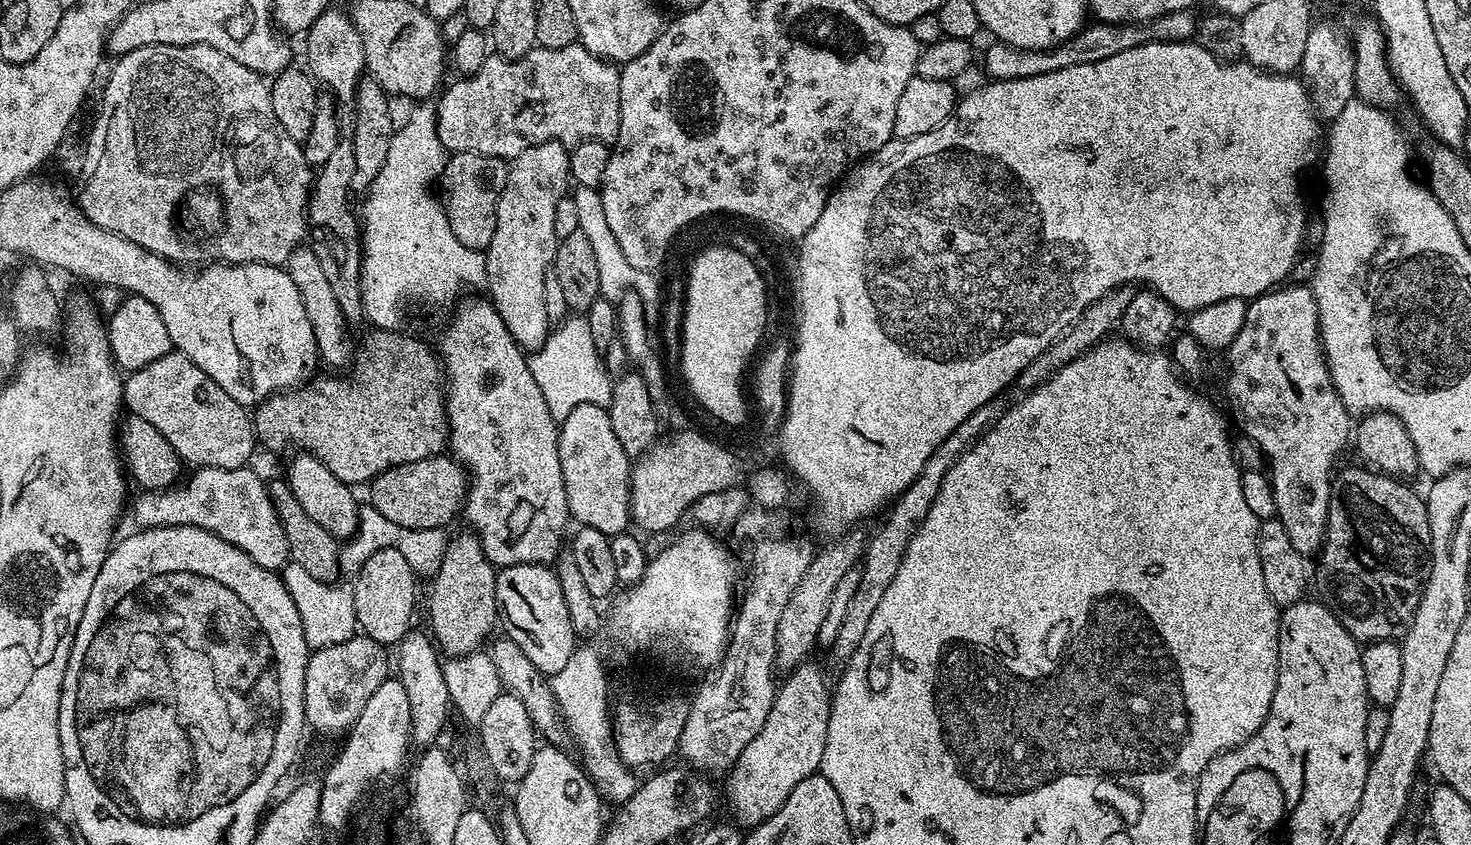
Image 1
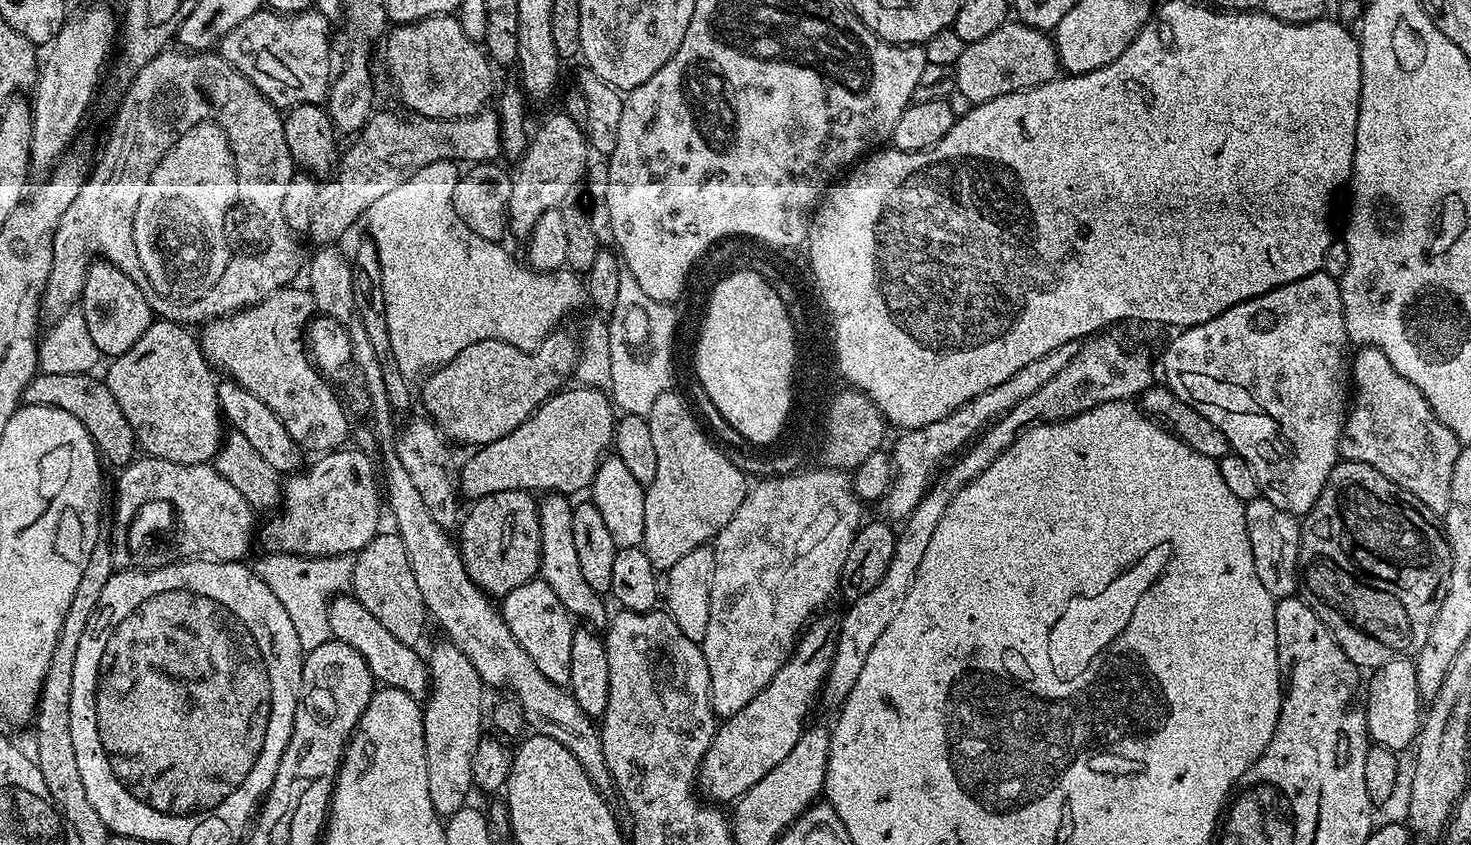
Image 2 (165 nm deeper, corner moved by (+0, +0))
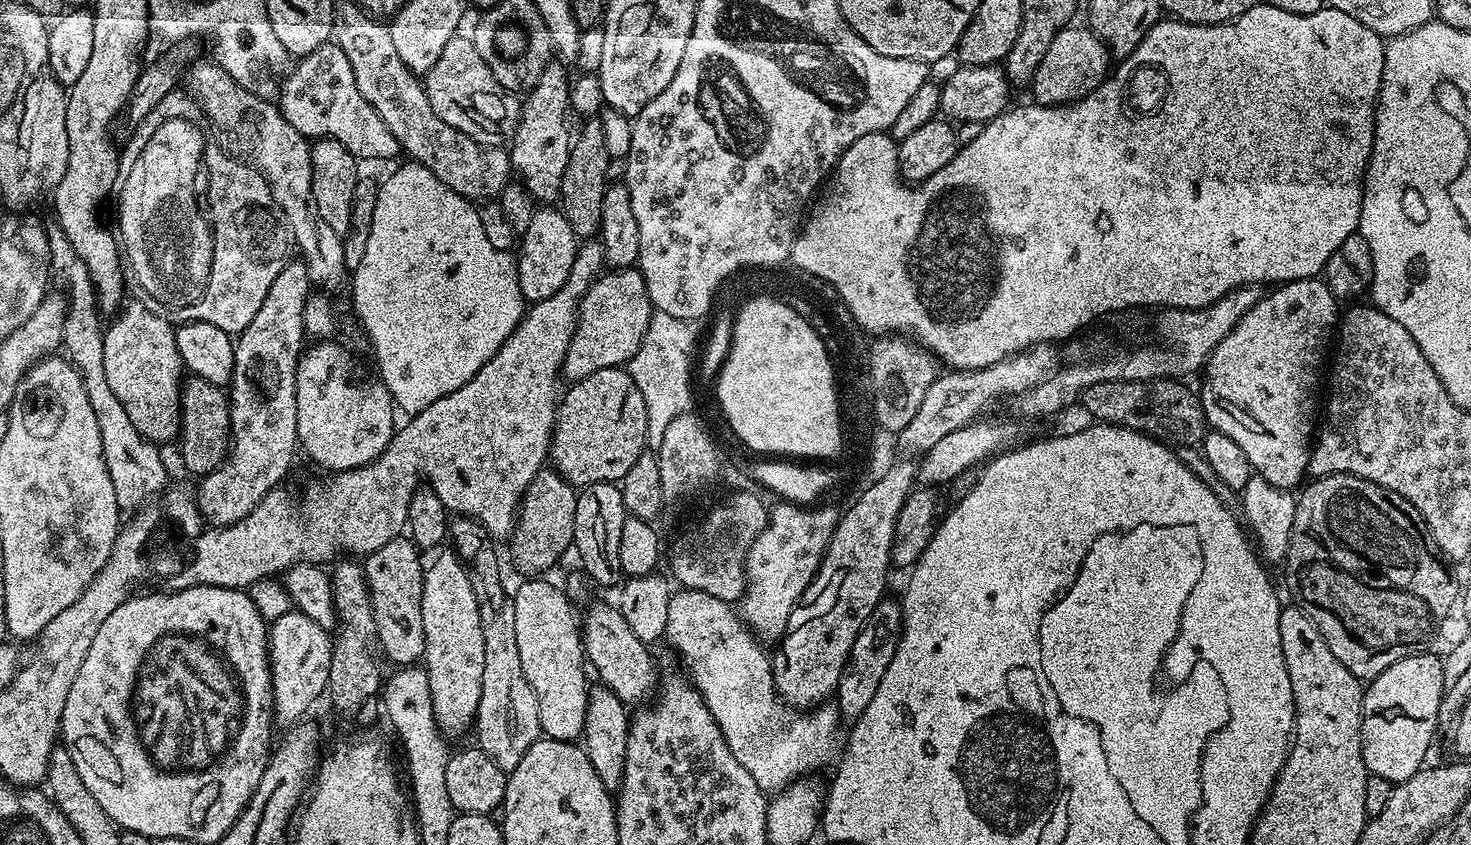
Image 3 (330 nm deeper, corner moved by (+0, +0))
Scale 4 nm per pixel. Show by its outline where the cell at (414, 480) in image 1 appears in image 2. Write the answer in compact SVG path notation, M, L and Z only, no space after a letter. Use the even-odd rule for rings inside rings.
M572 387L551 396L518 430L510 430L498 442L477 447L465 464L463 461L459 469L460 492L468 495L469 501L502 490L573 494L591 485L600 461L613 447L618 416L607 391Z

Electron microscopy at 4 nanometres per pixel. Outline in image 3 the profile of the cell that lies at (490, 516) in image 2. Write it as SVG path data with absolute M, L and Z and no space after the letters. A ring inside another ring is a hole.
M542 470L530 482L530 486L524 491L523 498L520 499L520 510L516 518L516 527L512 529L510 537L510 553L512 560L517 566L517 570L523 574L544 574L547 568L552 568L567 552L573 547L574 538L574 510L576 509L577 489L565 480L559 472L555 470Z

